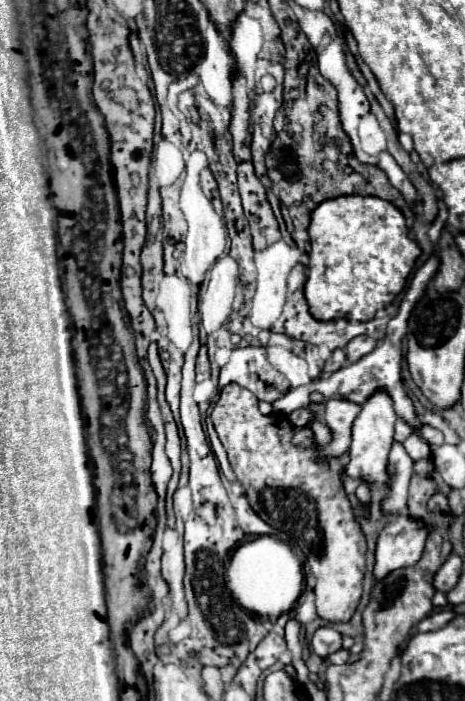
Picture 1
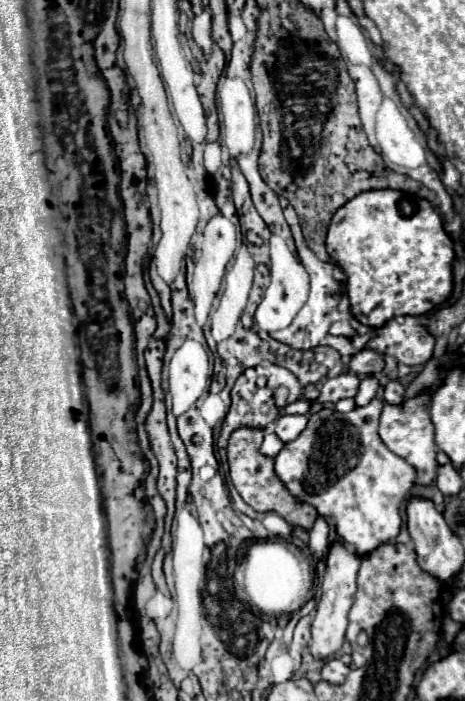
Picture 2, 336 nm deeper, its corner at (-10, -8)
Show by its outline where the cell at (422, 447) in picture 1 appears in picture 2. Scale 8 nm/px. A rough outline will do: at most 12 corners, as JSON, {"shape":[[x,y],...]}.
{"shape":[[428,399],[386,403],[380,433],[430,485],[438,469]]}

